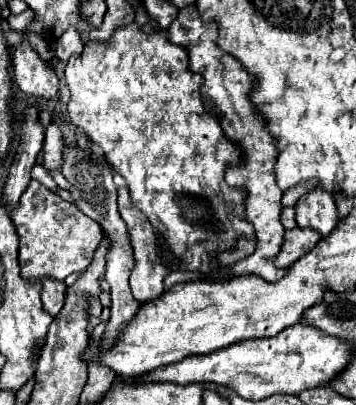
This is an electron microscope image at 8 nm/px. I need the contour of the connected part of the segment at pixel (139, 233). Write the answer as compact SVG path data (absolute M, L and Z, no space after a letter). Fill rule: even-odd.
M125 186L119 188L119 214L121 214L121 218L127 224L127 232L129 232L129 238L131 238L131 246L135 250L135 266L133 266L131 278L129 278L133 298L137 298L139 302L153 300L153 298L157 298L157 296L163 294L163 280L165 280L165 276L171 270L169 268L165 270L165 266L159 262L159 250L157 250L159 244L157 244L157 236L153 232L153 226L149 224L149 220L145 218L145 214L141 214L139 208L129 200L129 190Z

